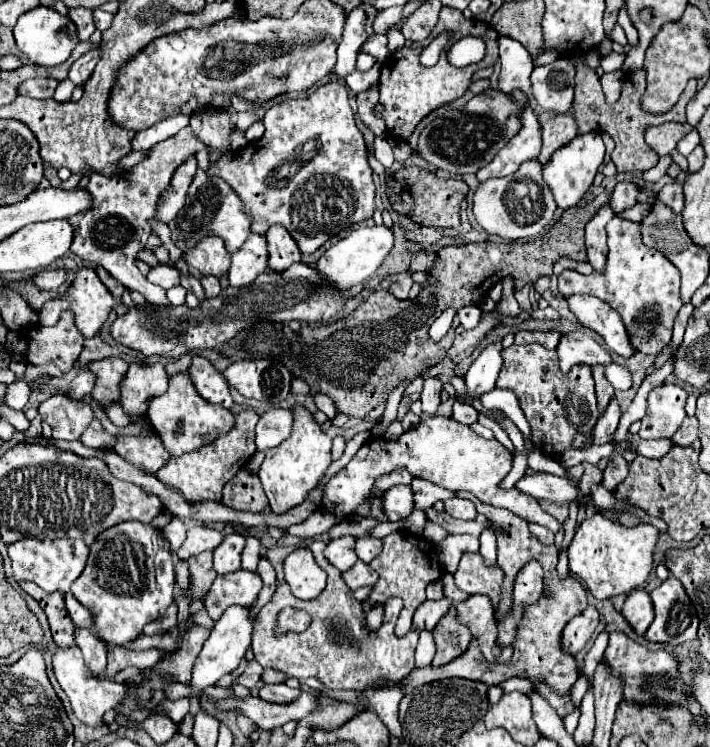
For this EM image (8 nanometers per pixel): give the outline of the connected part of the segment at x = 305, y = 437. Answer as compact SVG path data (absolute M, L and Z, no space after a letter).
M295 405L291 413L293 413L291 435L281 445L269 449L265 453L265 461L259 467L259 477L273 513L285 513L287 509L303 503L307 493L317 487L327 467L333 463L331 437L321 431L321 425L315 421L313 413L303 405Z

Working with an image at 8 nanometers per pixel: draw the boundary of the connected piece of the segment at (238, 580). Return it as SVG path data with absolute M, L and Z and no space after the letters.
M239 569L225 577L217 575L205 597L205 609L209 617L217 621L229 605L253 605L259 589L261 577L257 577L253 571Z

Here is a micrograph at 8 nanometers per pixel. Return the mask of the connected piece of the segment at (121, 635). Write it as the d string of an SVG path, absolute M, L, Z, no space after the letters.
M139 521L119 523L97 537L89 561L71 585L75 599L93 615L93 631L107 647L125 647L135 641L143 627L163 617L173 603L175 569L169 543L159 529Z

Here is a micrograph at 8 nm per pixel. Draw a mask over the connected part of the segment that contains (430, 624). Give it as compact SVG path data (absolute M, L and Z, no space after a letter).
M443 597L439 601L425 601L421 607L417 607L413 615L413 625L417 629L433 629L439 623L439 619L449 611L451 603L453 601L449 597Z

